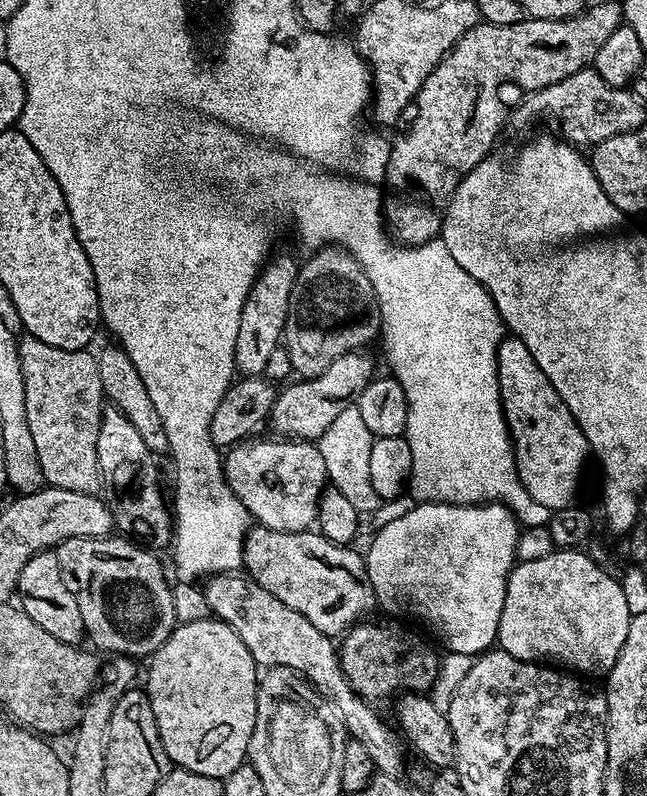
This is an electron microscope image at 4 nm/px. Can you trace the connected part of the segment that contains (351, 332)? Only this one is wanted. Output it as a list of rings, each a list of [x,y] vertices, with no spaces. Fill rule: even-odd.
[[[339,246],[318,248],[311,255],[305,264],[303,261],[299,265],[296,273],[282,337],[282,346],[290,354],[293,373],[300,378],[322,374],[322,370],[326,370],[330,362],[342,358],[342,354],[367,349],[368,343],[375,336],[377,339],[382,332],[380,303],[370,278],[366,278],[364,267],[345,248]]]

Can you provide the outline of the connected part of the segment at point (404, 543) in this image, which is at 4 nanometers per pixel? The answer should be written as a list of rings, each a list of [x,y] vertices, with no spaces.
[[[493,502],[491,504],[425,504],[417,503],[414,510],[410,510],[410,514],[402,514],[402,518],[394,518],[394,522],[390,522],[390,526],[382,526],[376,528],[374,534],[376,537],[372,540],[372,545],[366,551],[366,559],[368,562],[368,573],[370,574],[370,586],[374,586],[374,594],[379,611],[387,614],[392,618],[404,618],[400,616],[413,616],[416,620],[428,624],[428,628],[432,632],[436,632],[436,636],[445,644],[448,652],[457,652],[458,654],[466,654],[473,658],[489,651],[497,643],[498,637],[496,631],[500,625],[502,618],[502,606],[506,598],[506,586],[508,585],[508,576],[512,573],[514,565],[517,563],[516,547],[520,544],[521,525],[516,519],[516,515],[511,512],[505,504]]]

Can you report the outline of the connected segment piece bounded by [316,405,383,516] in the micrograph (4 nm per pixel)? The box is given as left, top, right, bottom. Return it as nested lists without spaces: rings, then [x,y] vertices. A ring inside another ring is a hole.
[[[352,405],[338,414],[316,444],[326,465],[329,483],[338,488],[362,516],[372,515],[383,504],[370,475],[370,451],[374,440],[375,436],[363,421],[362,412]]]

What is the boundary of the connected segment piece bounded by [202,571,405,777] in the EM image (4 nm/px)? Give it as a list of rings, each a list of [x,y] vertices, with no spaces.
[[[218,572],[207,577],[202,587],[209,611],[214,613],[215,619],[228,623],[238,638],[246,642],[246,650],[250,650],[257,665],[265,669],[289,668],[291,672],[299,672],[324,699],[332,703],[349,737],[362,742],[363,748],[370,753],[376,772],[385,776],[401,775],[405,752],[401,737],[394,728],[392,733],[391,726],[372,709],[375,707],[356,693],[340,665],[340,654],[333,637],[322,634],[318,626],[310,626],[298,610],[290,610],[286,602],[278,602],[270,590],[262,590],[262,586],[247,574]]]

